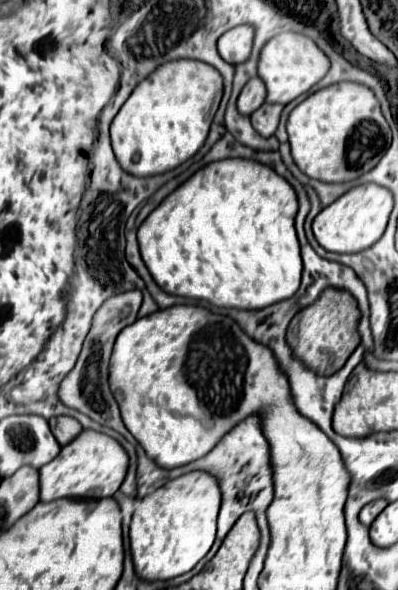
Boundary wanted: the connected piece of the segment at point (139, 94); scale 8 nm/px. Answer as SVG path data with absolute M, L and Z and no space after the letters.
M174 60L146 76L122 104L110 126L112 148L120 166L134 176L154 176L194 156L210 130L222 98L222 76L198 60Z

